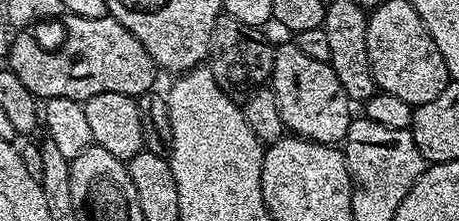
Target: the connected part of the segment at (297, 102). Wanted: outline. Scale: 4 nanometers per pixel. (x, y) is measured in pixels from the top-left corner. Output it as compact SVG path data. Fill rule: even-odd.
M289 41L276 48L273 57L271 88L279 101L284 130L316 143L340 144L353 122L354 112L349 112L351 101L335 77L335 69L315 57L307 57L298 49L296 42Z

